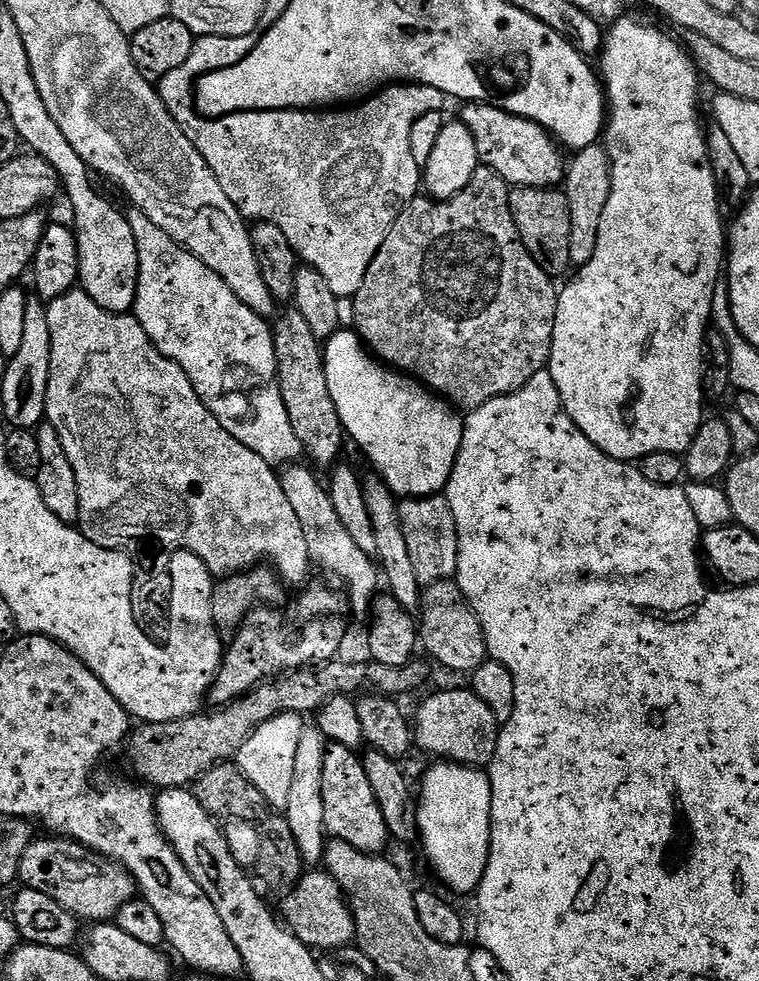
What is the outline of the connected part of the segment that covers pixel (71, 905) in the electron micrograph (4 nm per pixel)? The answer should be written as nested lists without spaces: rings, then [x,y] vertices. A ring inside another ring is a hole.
[[[67,838],[33,839],[32,845],[20,859],[19,883],[25,888],[50,894],[58,906],[70,910],[84,922],[108,922],[116,911],[137,895],[131,874],[115,860],[107,860],[99,852],[91,852]],[[88,920],[88,921],[87,921]]]

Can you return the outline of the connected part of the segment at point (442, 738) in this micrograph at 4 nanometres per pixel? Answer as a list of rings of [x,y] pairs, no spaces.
[[[471,687],[448,688],[445,692],[436,692],[421,702],[420,709],[416,712],[416,720],[414,716],[414,744],[417,749],[421,748],[422,751],[436,756],[432,758],[443,758],[454,764],[483,769],[492,763],[498,750],[501,727],[501,720],[490,710],[490,706],[486,706],[486,702],[482,702],[482,698],[478,698],[478,694],[472,691]]]

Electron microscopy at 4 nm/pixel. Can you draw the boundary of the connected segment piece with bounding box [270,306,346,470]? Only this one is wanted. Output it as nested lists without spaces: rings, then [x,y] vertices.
[[[289,307],[288,312],[283,312],[275,317],[270,349],[276,361],[278,390],[282,394],[282,402],[286,402],[286,414],[290,414],[290,426],[294,426],[294,434],[298,434],[304,456],[312,459],[311,463],[317,469],[328,470],[341,459],[340,451],[346,445],[346,433],[342,418],[338,418],[334,398],[330,398],[322,342],[314,338],[310,325],[302,319],[302,314],[298,314],[296,307]]]

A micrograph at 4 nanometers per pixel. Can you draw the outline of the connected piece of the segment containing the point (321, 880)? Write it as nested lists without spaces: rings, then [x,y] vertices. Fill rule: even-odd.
[[[326,870],[305,871],[300,883],[285,896],[288,897],[284,900],[283,915],[286,917],[287,927],[292,929],[292,935],[298,937],[306,947],[313,950],[344,948],[355,941],[356,927],[348,897]]]

